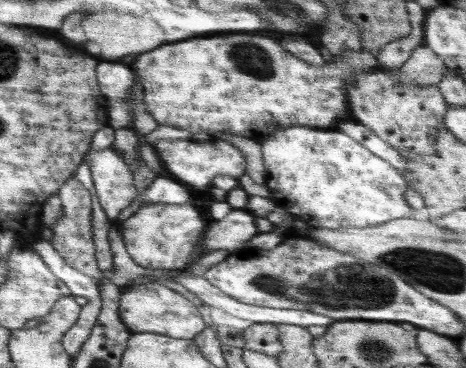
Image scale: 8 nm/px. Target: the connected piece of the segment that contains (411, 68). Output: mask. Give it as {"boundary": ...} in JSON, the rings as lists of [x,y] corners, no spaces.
{"boundary":[[[424,44],[415,47],[411,57],[397,70],[397,79],[401,83],[413,83],[417,87],[436,85],[449,70],[434,51]]]}

